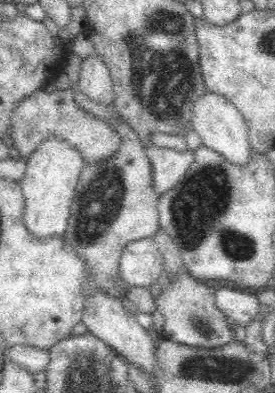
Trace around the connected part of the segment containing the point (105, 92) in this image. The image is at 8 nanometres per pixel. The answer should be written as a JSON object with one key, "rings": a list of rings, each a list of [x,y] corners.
{"rings":[[[96,49],[82,60],[78,83],[81,92],[94,103],[102,106],[113,103],[111,77],[103,57]]]}

